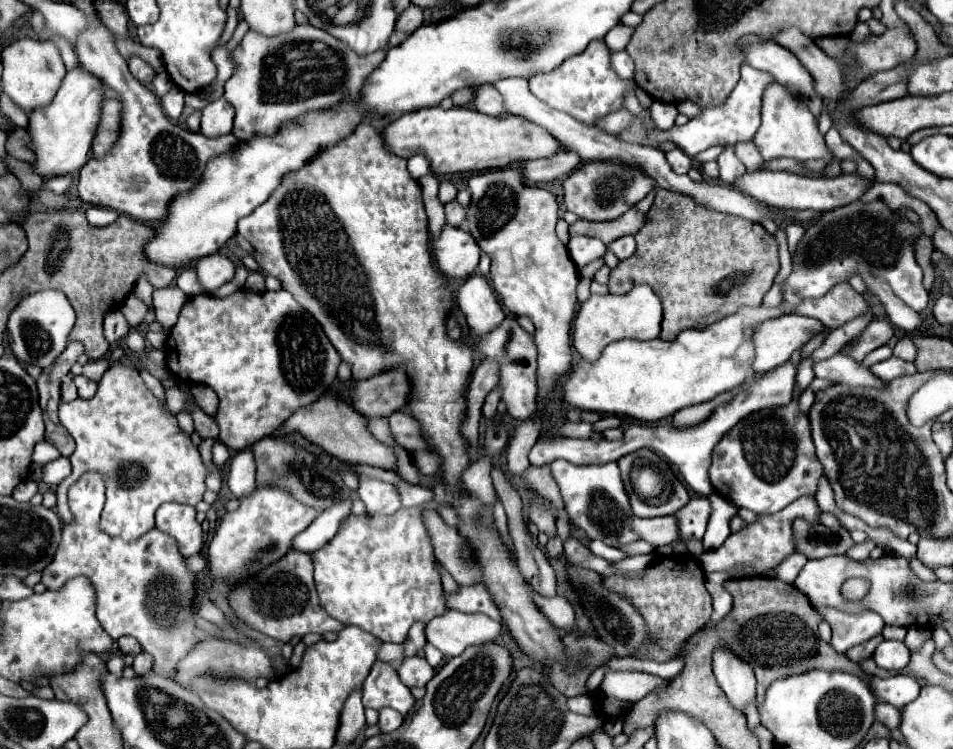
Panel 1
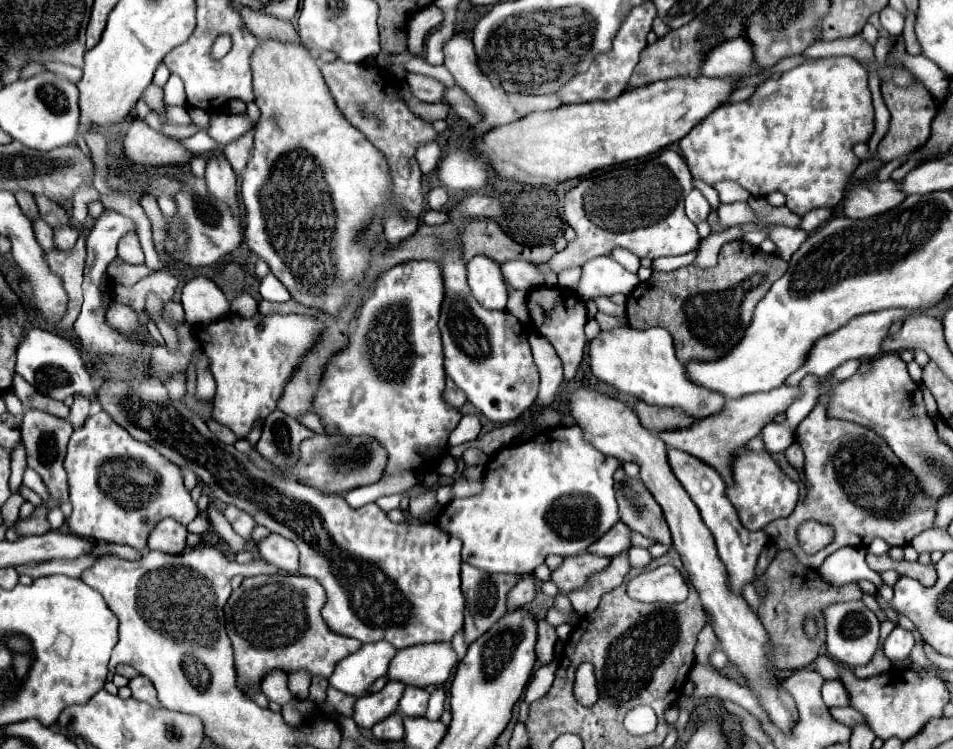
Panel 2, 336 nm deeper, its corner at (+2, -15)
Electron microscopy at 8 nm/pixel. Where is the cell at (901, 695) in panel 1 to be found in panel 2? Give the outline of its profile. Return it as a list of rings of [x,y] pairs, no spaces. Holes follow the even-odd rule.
[[[825,680],[821,686],[821,696],[823,696],[823,702],[827,704],[827,708],[849,704],[849,694],[847,694],[845,686],[841,684],[841,680]]]

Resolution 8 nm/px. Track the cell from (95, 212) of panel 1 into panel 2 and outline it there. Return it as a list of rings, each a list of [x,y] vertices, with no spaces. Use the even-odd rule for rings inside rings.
[[[129,232],[119,240],[119,258],[129,264],[145,262],[145,256],[143,256],[143,250],[141,250],[141,244],[139,244],[139,238],[135,232]]]

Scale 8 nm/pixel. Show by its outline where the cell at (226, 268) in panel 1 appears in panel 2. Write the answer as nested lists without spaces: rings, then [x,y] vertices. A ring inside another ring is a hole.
[[[209,278],[189,280],[183,286],[181,304],[187,322],[193,326],[203,326],[229,314],[229,302],[225,294]]]

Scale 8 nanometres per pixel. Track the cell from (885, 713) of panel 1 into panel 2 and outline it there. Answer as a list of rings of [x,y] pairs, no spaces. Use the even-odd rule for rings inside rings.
[[[851,706],[831,708],[831,710],[829,710],[829,714],[831,714],[835,720],[839,720],[841,724],[847,724],[849,728],[853,728],[853,726],[855,726],[855,724],[859,724],[859,722],[865,722],[865,718],[863,718],[859,712],[855,712]]]

